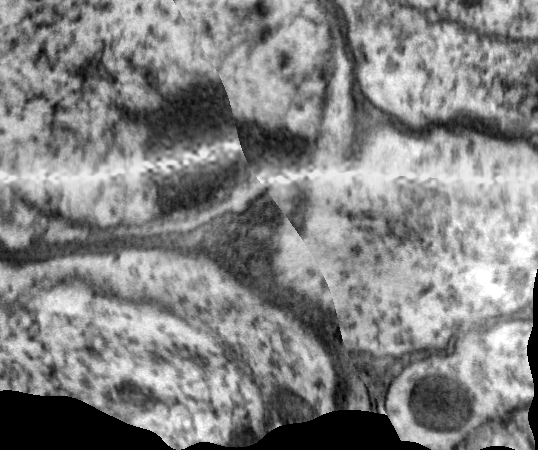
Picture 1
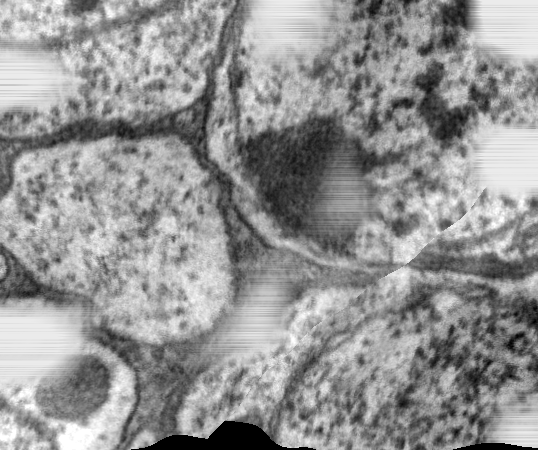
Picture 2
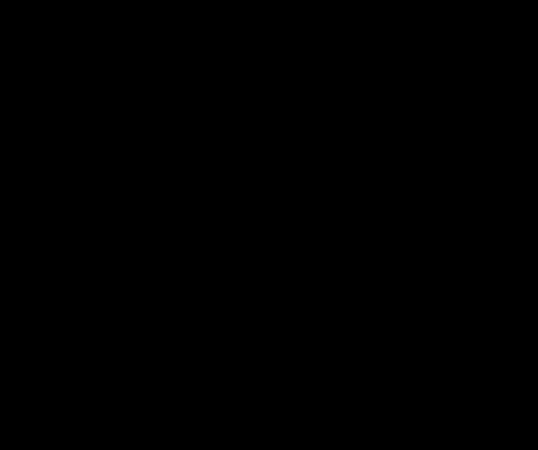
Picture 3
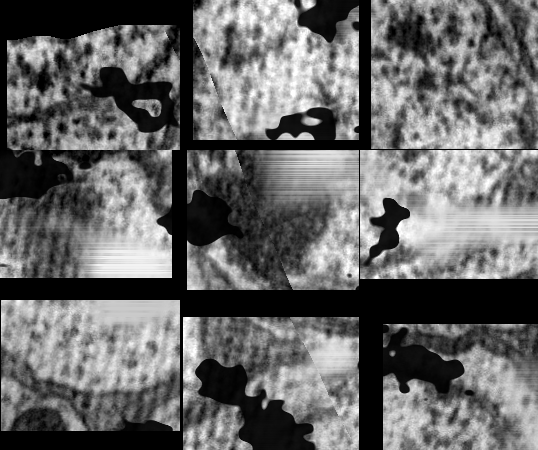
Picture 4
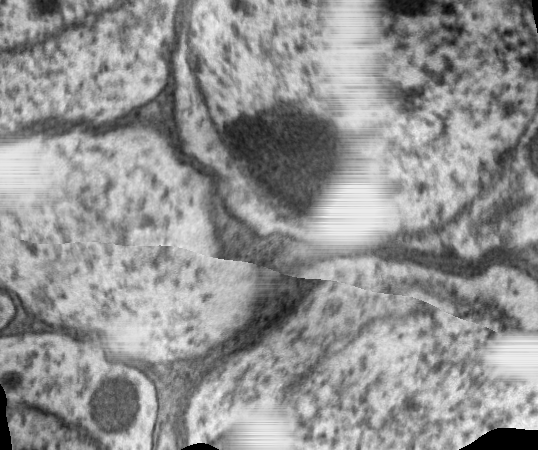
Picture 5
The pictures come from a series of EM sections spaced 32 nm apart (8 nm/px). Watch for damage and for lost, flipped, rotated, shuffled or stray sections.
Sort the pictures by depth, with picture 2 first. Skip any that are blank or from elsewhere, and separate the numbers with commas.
2, 5, 1, 4

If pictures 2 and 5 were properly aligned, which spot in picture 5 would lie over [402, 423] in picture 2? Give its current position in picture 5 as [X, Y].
[411, 426]

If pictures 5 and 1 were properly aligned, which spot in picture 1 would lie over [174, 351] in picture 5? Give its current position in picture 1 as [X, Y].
[370, 338]

